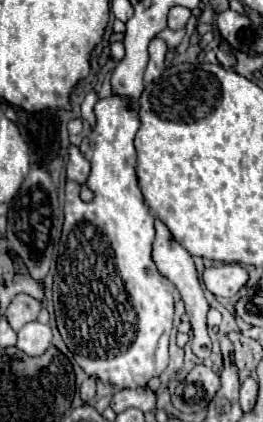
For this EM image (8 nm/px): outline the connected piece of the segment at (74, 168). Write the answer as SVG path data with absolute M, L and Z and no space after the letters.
M69 145L67 149L69 153L69 161L67 161L67 177L77 181L77 183L85 183L87 175L89 175L89 161L81 155L81 151L75 145Z

